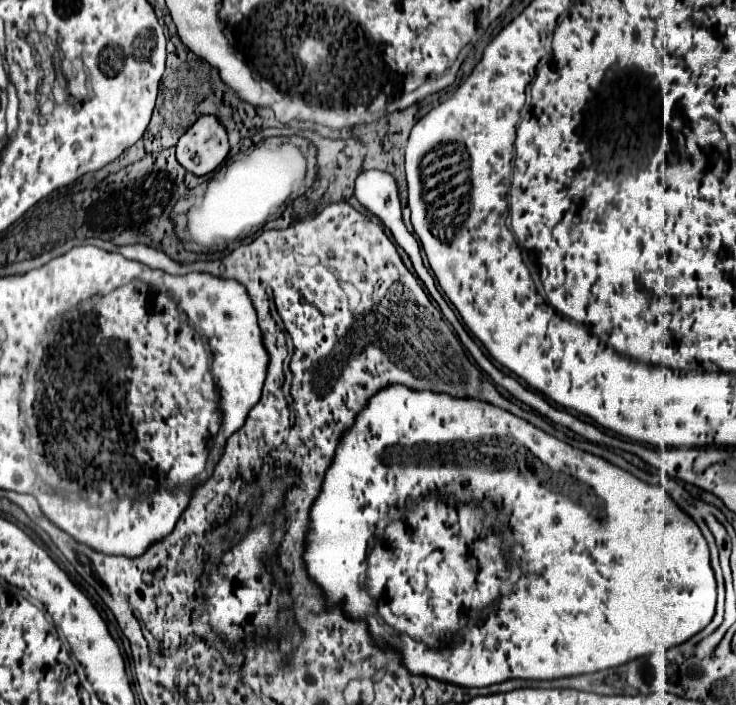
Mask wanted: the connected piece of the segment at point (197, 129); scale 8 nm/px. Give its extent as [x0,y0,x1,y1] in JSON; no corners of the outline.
[177,116,227,176]

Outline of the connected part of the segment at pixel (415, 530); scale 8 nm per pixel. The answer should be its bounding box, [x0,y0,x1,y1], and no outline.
[303,384,717,688]

